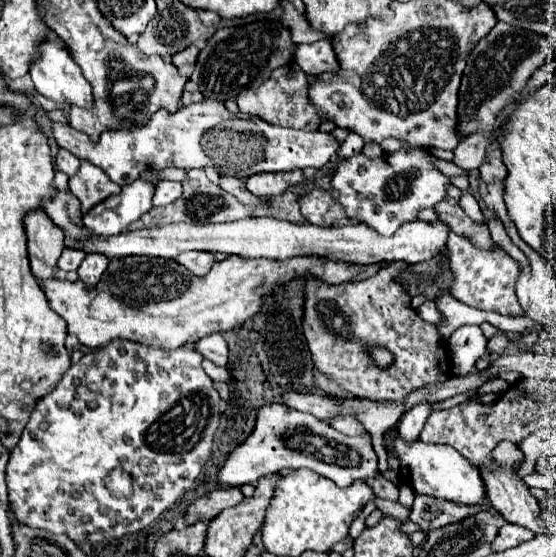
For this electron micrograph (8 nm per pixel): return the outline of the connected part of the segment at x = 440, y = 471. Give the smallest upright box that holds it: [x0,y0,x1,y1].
[384,428,486,504]

